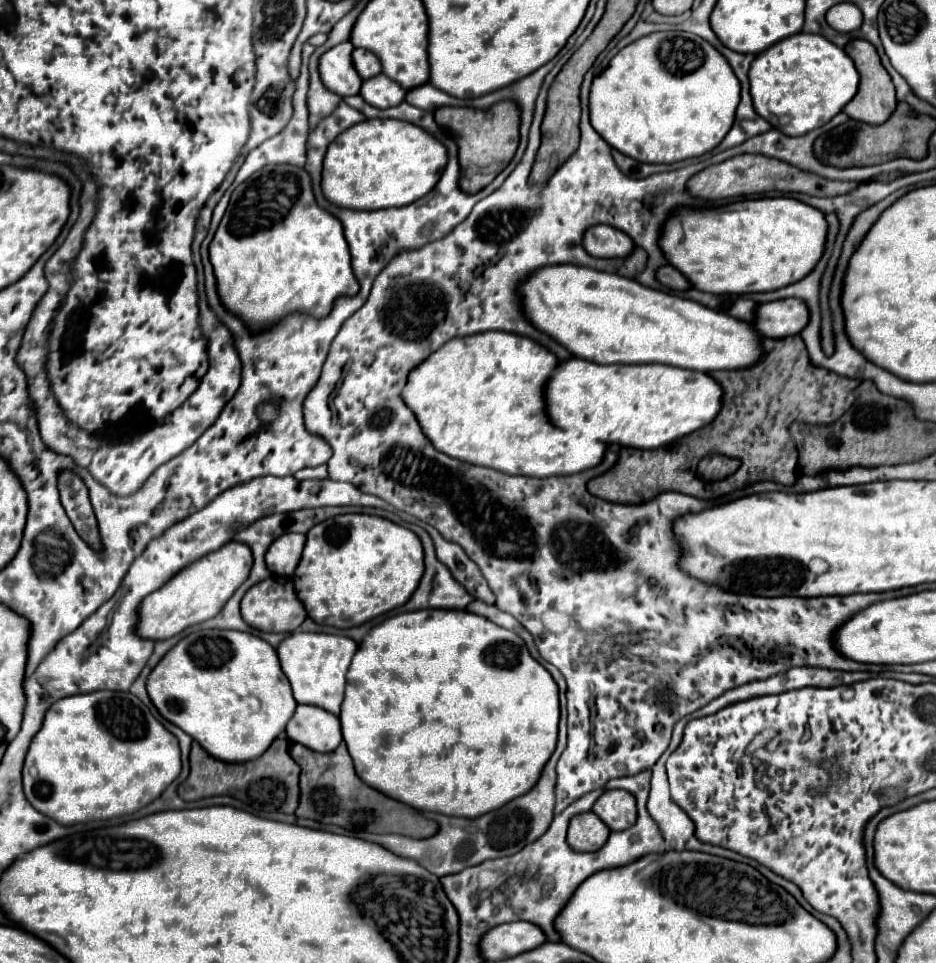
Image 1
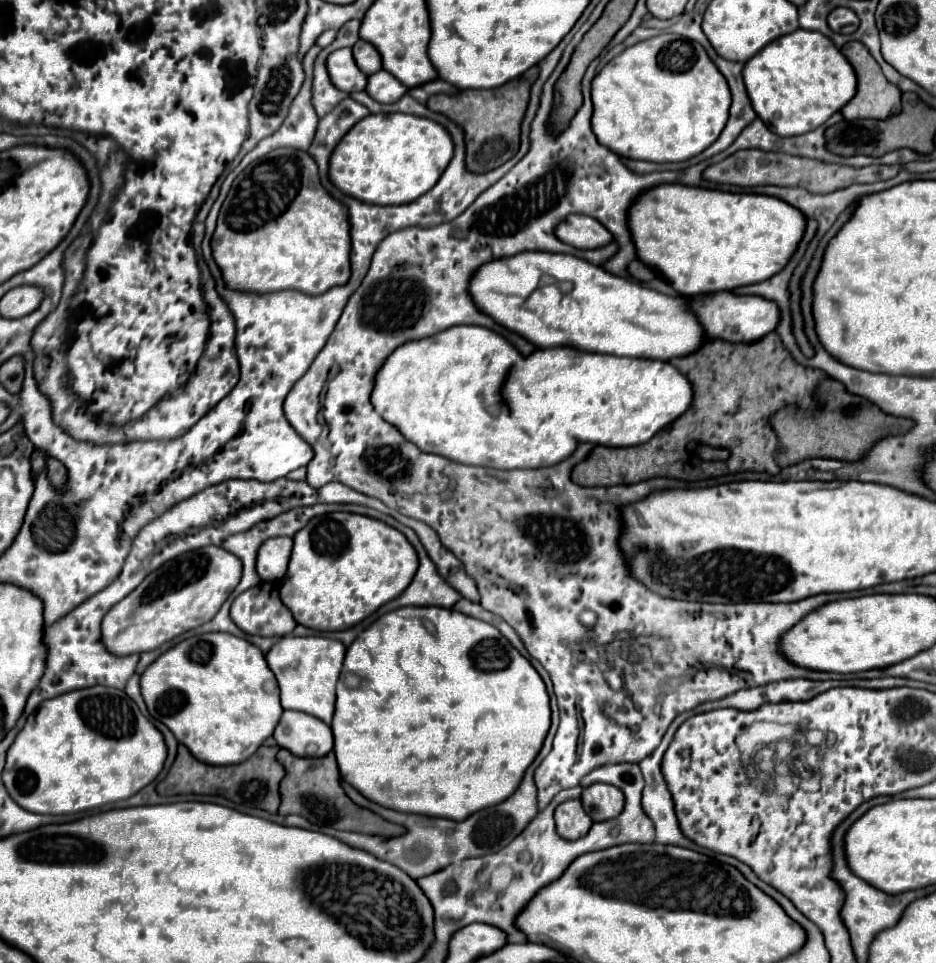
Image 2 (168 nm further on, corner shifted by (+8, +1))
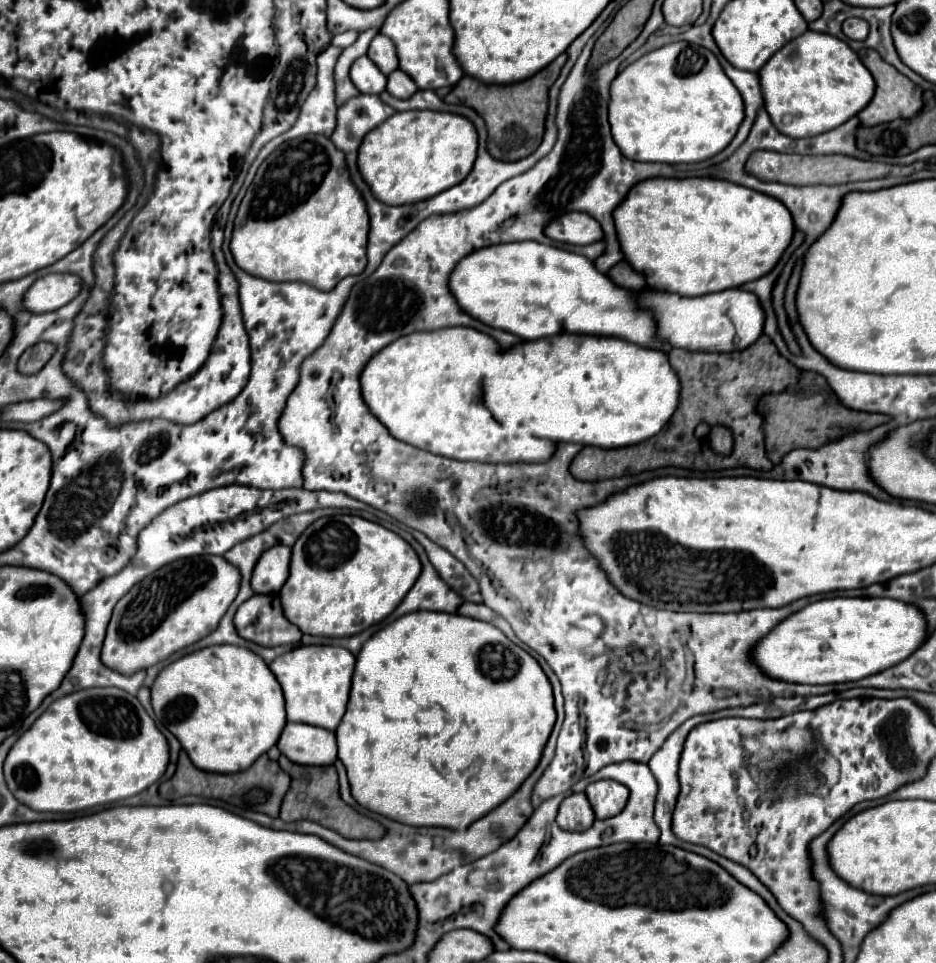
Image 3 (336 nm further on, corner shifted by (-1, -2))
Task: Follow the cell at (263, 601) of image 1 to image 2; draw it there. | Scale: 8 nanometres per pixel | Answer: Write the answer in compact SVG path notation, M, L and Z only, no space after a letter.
M260 582L242 592L232 602L230 618L246 634L258 636L286 636L296 626L294 616L280 602L278 586L272 582Z

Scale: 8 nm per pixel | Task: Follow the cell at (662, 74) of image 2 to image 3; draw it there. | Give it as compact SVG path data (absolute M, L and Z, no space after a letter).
M685 41L655 49L627 69L611 85L609 123L621 153L647 163L695 163L723 151L743 121L743 99L721 73L717 57Z

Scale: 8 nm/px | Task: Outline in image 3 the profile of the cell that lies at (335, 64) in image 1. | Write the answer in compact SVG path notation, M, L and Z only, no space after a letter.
M365 55L359 57L351 67L351 81L361 93L383 93L387 77L377 69L377 65Z

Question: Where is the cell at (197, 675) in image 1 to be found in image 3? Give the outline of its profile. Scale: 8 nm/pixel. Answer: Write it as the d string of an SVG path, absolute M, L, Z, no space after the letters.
M213 645L189 653L167 665L151 687L151 705L159 721L179 739L193 765L211 773L237 773L253 765L279 739L285 727L285 701L267 663L253 651L237 645Z

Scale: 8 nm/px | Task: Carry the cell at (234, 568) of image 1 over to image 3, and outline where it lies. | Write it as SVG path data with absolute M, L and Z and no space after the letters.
M217 555L179 559L153 571L115 605L101 661L121 675L133 675L197 643L217 629L217 621L237 597L239 581L237 567Z

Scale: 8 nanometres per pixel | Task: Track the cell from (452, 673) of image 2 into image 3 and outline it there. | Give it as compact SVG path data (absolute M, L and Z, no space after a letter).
M417 611L389 623L363 645L361 653L357 655L347 713L343 715L335 735L337 735L339 759L347 769L351 795L361 807L413 827L445 827L445 829L463 831L473 821L481 819L491 809L509 799L511 793L519 789L519 785L533 773L533 769L541 759L545 741L549 739L553 725L555 725L555 707L553 707L551 683L545 677L539 663L527 651L511 643L497 627L485 621L463 617L457 613L451 615L435 611Z

